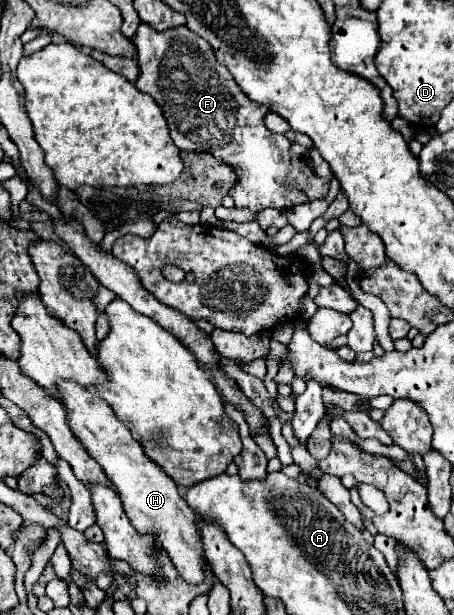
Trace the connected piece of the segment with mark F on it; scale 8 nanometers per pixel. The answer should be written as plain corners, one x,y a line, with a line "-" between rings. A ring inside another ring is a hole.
140,22
132,42
138,48
140,64
136,88
158,102
168,120
170,136
180,150
210,152
238,172
238,184
230,190
236,206
250,208
252,212
264,208
288,210
328,194
328,180
318,178
308,164
292,156
292,142
286,136
266,128
264,114
268,108
252,102
234,84
232,74
216,60
204,38
190,32
188,26
156,32
146,22

